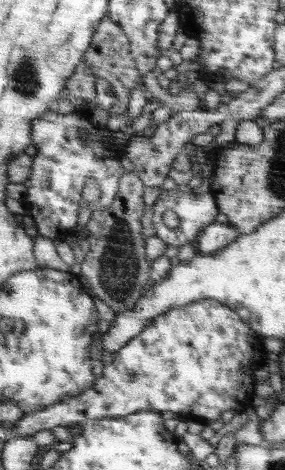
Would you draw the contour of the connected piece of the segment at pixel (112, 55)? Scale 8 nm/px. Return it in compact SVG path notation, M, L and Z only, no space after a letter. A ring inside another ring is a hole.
M108 16L103 18L102 23L95 32L91 48L84 52L82 62L91 68L96 79L100 78L100 80L108 81L116 98L118 98L117 102L129 104L131 90L134 87L142 87L144 89L142 76L139 76L136 63L132 59L132 55L130 55L130 39L124 35L120 25L112 22Z

